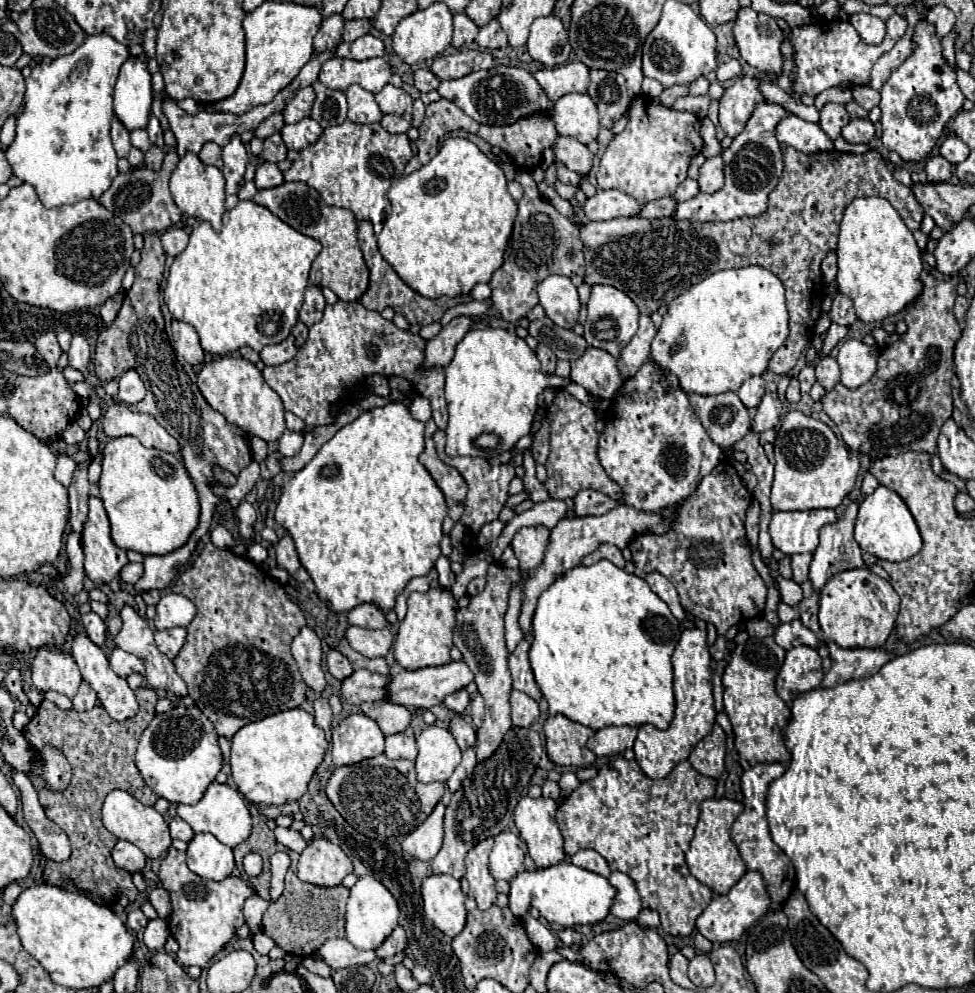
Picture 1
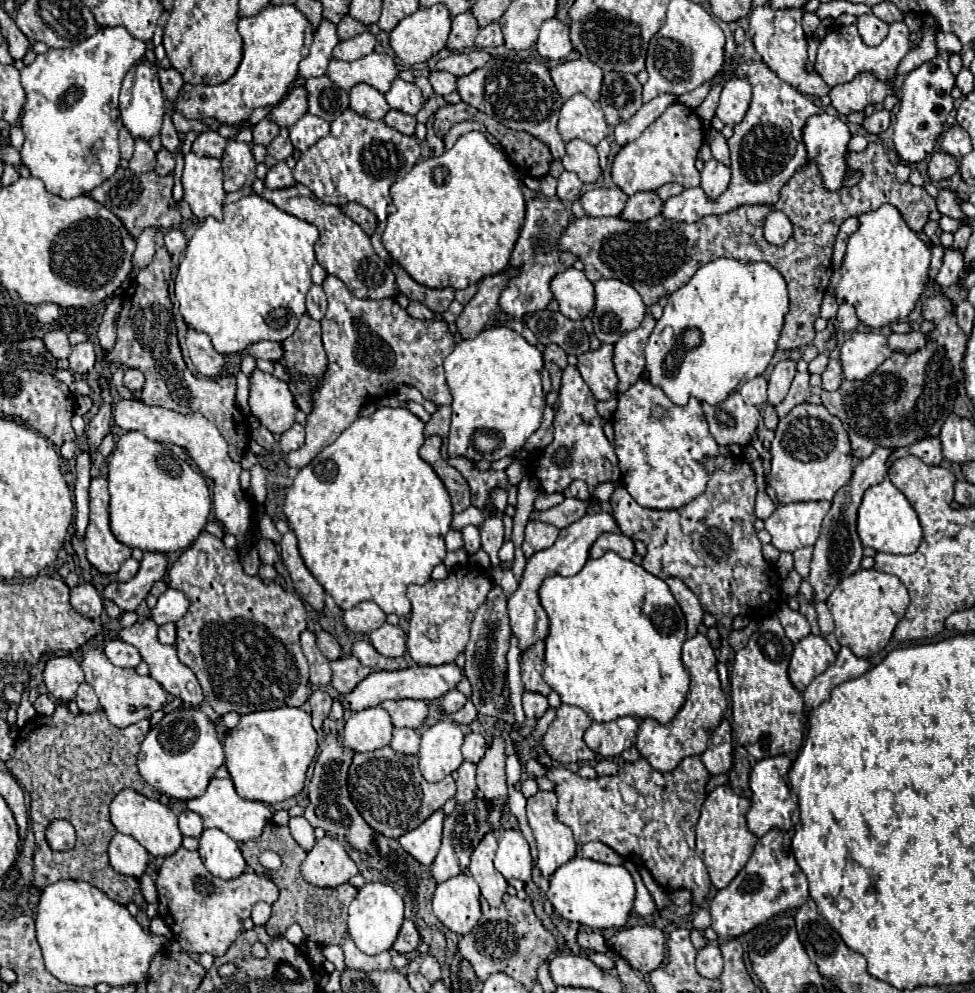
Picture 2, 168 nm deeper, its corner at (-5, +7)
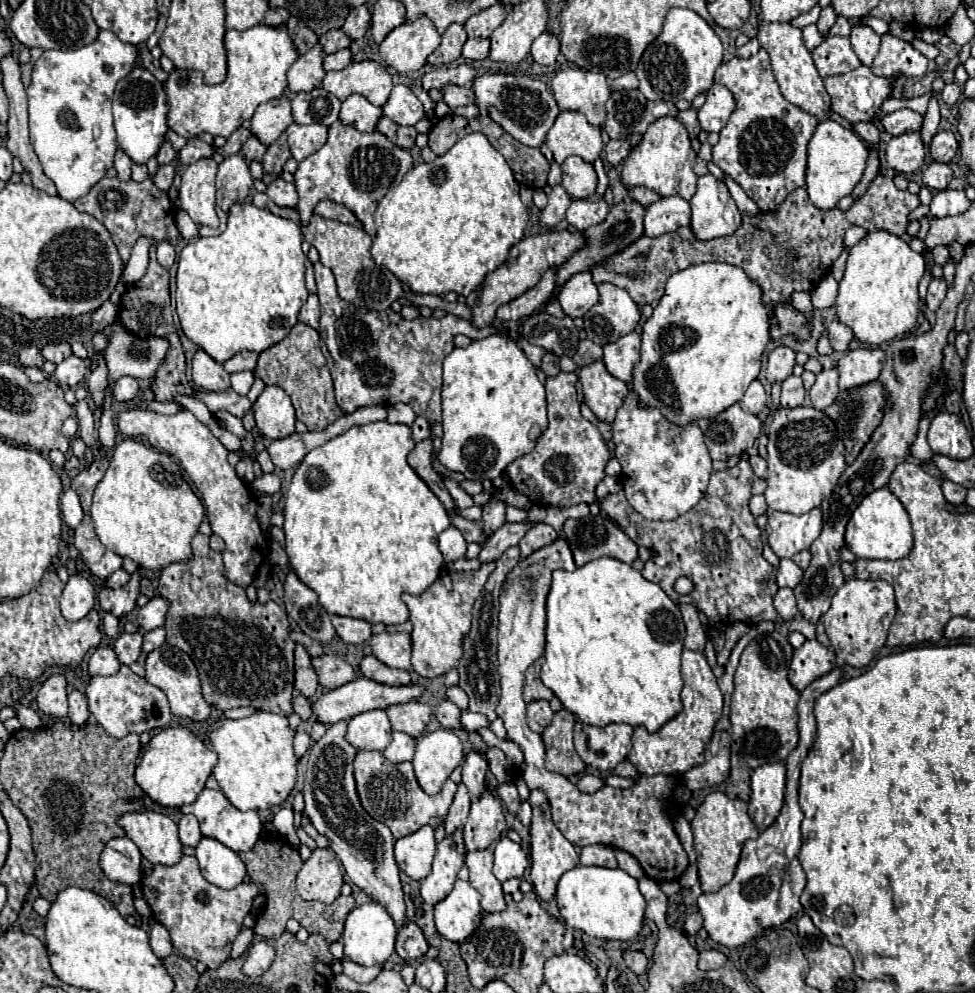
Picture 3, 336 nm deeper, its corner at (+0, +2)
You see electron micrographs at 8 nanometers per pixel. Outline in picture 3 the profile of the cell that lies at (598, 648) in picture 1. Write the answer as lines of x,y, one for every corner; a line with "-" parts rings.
601,557
573,573
555,571
547,597
547,645
541,681
561,699
563,707
587,725
607,727
609,723
645,725
649,733
659,731
669,719
681,713
683,679
679,673
685,625
679,607
665,591
647,581
631,565

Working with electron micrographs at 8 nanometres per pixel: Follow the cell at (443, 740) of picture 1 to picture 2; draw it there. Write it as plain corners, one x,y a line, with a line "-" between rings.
438,720
422,732
420,742
420,772
428,782
440,782
464,762
460,746
464,734
452,720

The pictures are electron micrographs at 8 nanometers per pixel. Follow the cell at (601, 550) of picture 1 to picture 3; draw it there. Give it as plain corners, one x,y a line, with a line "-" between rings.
601,515
567,519
563,525
563,537
573,551
577,567
599,557
613,557
627,565
637,559
637,545

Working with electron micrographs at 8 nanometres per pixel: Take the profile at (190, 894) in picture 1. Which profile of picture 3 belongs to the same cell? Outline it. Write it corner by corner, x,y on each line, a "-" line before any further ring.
183,857
171,867
155,865
153,873
141,881
141,889
159,923
171,933
173,947
187,959
203,961
209,969
217,969
229,957
243,919
251,911
253,899
259,895
259,887
251,881
231,891
211,885
201,875
195,857

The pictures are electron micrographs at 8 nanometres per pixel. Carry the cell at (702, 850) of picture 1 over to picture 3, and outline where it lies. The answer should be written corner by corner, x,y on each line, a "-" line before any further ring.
713,791
705,797
705,801
697,807
695,819
691,821
693,837
695,837
695,851
699,863
699,881
703,893
719,891
733,879
741,847
747,839
759,837
759,829
747,815
747,803
741,799
729,799
721,791

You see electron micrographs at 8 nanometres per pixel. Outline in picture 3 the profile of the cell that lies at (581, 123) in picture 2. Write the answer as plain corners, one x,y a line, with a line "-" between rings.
561,111
555,125
549,129
545,143
559,165
571,155
577,155
587,163
595,163
603,151
601,129
593,127
583,113
577,111

